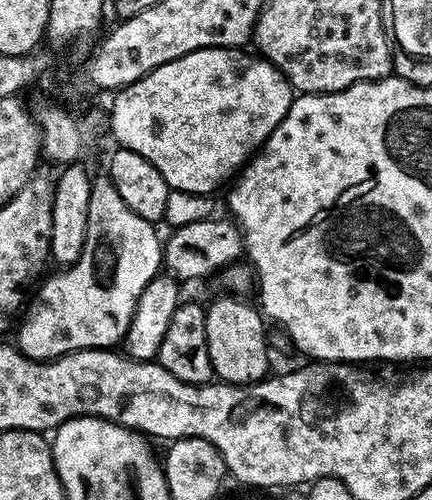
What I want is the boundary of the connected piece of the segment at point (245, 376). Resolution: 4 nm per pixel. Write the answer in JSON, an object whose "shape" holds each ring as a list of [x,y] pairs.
{"shape":[[[223,294],[206,308],[206,350],[210,350],[212,371],[217,381],[225,384],[247,386],[257,384],[269,375],[268,369],[268,336],[264,333],[265,317],[255,303],[247,304],[244,298],[236,294]]]}

